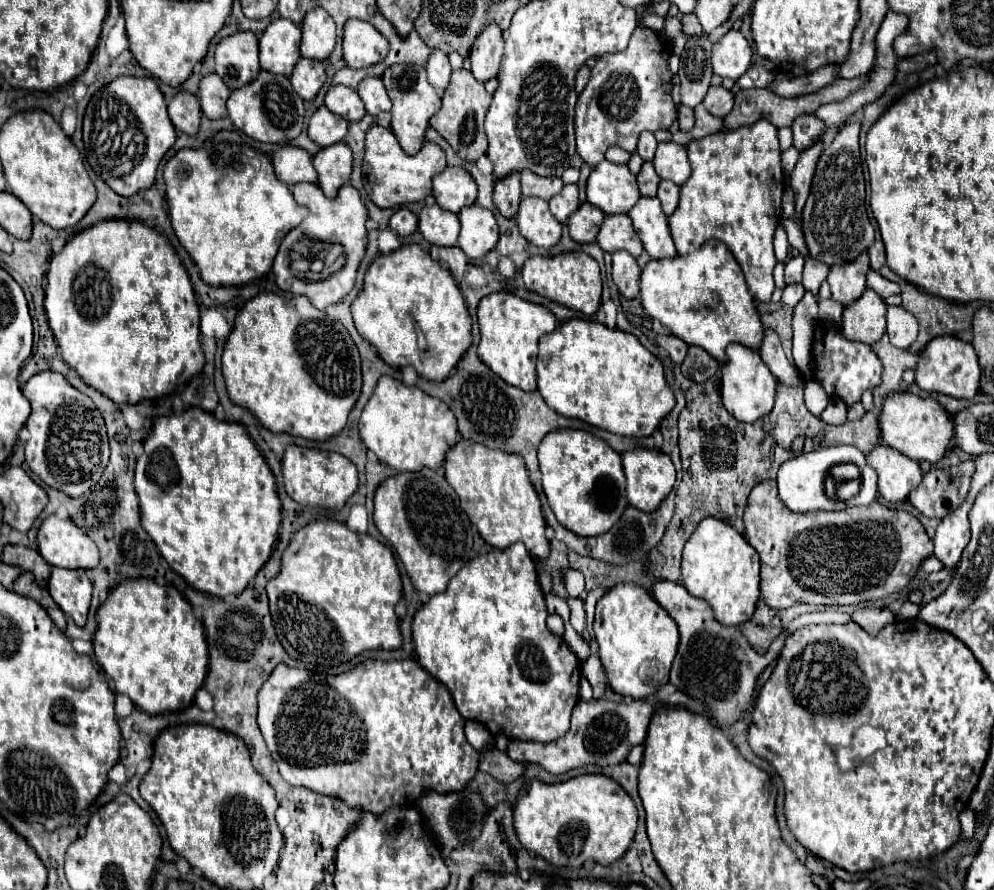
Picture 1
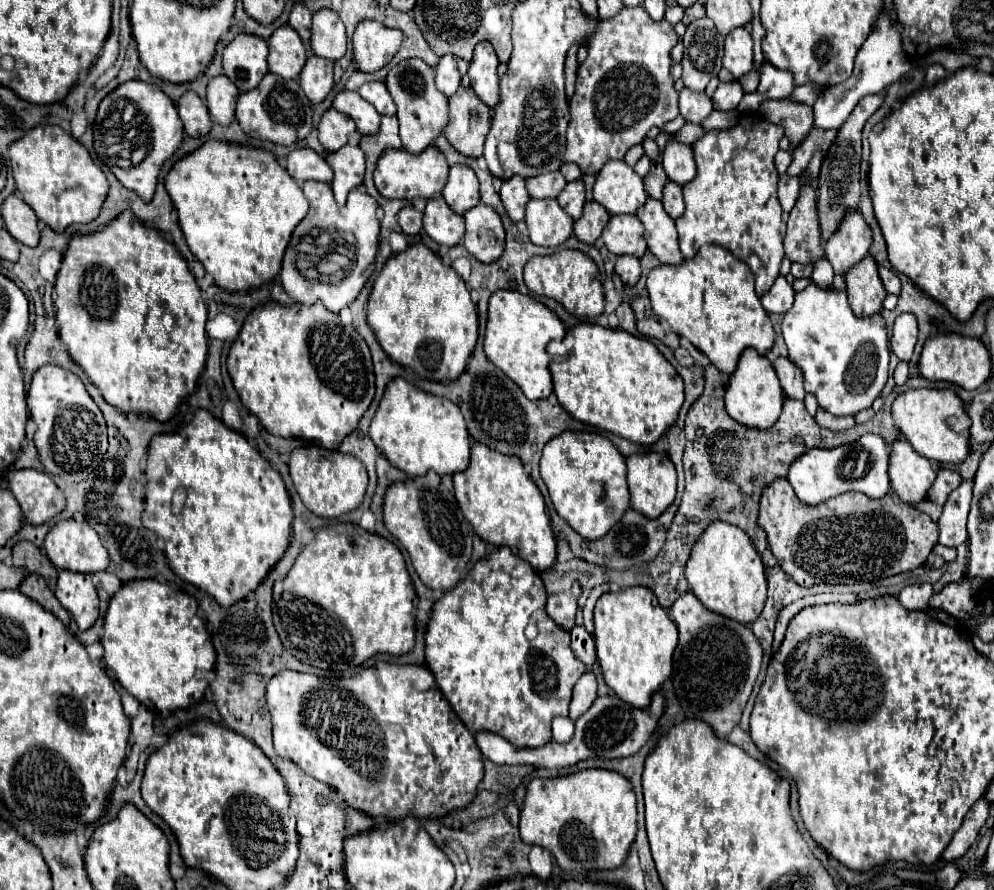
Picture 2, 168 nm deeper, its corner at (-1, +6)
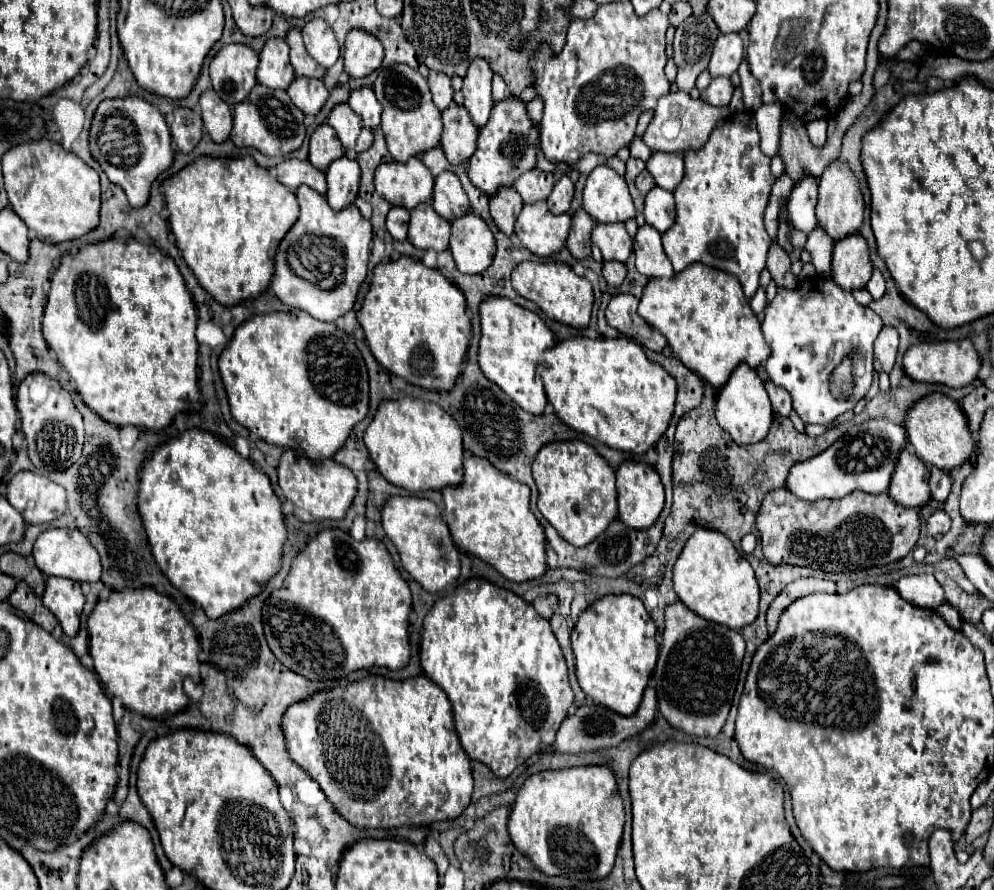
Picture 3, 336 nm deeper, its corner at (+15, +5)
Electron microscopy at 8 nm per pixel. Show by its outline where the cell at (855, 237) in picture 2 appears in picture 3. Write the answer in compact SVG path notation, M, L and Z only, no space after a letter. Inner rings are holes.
M834 159L822 173L820 181L818 181L818 207L816 207L816 215L820 221L820 227L826 229L826 233L834 239L846 237L852 231L858 231L862 225L862 215L864 215L864 199L862 199L862 191L858 185L856 175L852 173L848 163L842 163L838 159Z

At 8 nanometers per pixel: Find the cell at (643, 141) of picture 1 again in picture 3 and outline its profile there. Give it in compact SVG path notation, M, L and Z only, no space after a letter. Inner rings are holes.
M674 91L658 99L654 109L654 117L642 137L642 141L652 151L668 151L668 153L682 153L688 149L700 149L706 141L710 131L716 127L716 121L722 117L722 109L706 105L702 99L692 99L686 91Z

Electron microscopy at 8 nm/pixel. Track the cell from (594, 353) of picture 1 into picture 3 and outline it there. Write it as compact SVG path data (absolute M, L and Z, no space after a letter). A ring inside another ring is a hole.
M572 337L562 343L558 343L552 349L546 349L540 355L540 377L544 381L544 389L548 395L548 401L552 403L556 415L578 433L590 435L598 439L600 443L618 449L642 455L650 447L658 443L658 439L664 435L664 431L670 425L672 413L674 413L674 401L676 401L676 381L660 369L660 365L652 365L648 357L644 355L642 347L626 337L618 339L588 339L588 337Z

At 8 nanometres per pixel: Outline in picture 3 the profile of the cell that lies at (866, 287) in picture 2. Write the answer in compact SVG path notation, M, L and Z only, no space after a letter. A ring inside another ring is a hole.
M860 231L836 241L832 255L834 281L840 283L844 291L864 289L872 275L872 261L868 253L868 243Z

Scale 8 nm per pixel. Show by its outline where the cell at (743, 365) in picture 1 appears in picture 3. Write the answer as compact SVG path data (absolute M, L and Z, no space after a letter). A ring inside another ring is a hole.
M740 363L732 371L728 383L720 389L720 393L716 397L716 419L718 419L718 425L736 443L758 443L758 441L766 439L768 429L774 421L774 411L772 411L772 405L766 395L762 379L746 363Z

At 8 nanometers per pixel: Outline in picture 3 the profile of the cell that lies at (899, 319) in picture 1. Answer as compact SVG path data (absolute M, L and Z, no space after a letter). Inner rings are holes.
M882 327L874 343L874 371L890 373L898 351L898 333L894 327Z

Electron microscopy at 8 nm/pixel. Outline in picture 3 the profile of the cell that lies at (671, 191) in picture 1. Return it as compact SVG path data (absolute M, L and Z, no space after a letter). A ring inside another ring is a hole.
M654 187L644 197L644 219L658 233L666 233L676 221L676 209L674 209L672 193L666 189Z

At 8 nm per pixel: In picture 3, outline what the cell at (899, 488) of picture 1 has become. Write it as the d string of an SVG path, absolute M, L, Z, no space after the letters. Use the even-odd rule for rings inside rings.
M912 449L900 453L896 473L892 475L888 495L904 507L924 507L930 501L930 469L920 461Z

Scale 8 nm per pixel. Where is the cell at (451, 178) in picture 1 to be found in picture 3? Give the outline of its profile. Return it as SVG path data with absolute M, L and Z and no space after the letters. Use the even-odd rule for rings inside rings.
M444 171L436 177L432 207L446 221L454 221L470 211L468 195L464 193L460 179L452 171Z

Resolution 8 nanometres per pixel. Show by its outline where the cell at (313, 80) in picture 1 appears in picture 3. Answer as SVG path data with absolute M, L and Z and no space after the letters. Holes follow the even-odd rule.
M298 77L288 87L288 95L292 97L292 103L296 107L300 107L306 115L318 115L330 97L330 93L322 81L308 79L308 77Z

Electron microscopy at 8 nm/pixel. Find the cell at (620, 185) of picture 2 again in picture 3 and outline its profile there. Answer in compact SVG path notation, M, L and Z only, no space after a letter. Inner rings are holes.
M596 167L584 187L584 211L598 223L624 223L636 217L626 181L610 167Z

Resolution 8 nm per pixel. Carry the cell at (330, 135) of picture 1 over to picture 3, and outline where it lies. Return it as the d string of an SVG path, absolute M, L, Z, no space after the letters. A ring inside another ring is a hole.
M328 123L316 127L316 131L310 137L310 163L316 169L326 171L328 165L340 159L342 155L344 155L344 147L336 137L336 131Z

